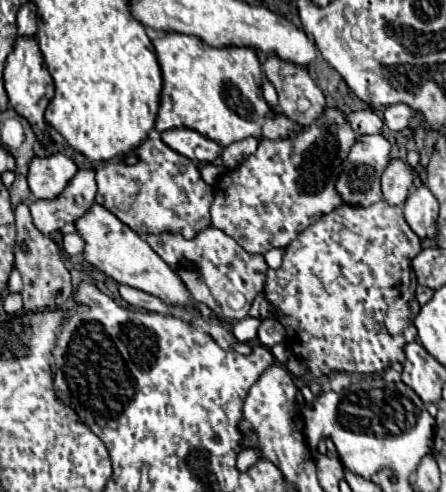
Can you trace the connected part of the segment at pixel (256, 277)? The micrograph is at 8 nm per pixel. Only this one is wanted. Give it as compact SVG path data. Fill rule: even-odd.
M215 226L199 232L193 240L185 240L179 234L147 234L145 240L149 242L149 246L159 254L159 258L181 278L183 286L189 290L191 298L195 302L203 302L205 306L209 306L219 318L233 322L233 320L241 320L247 316L251 302L255 300L255 296L259 292L263 292L265 286L265 274L267 274L267 262L261 254L249 254L247 250L243 250L231 236L227 236L225 232L217 230Z

